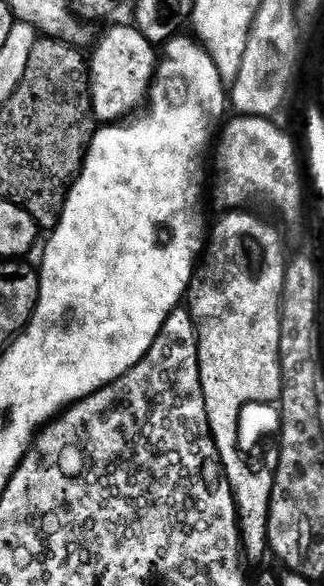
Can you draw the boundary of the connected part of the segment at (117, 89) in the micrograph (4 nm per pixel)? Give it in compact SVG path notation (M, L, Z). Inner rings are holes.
M111 24L109 28L95 40L94 54L88 57L88 109L98 123L122 123L147 104L160 57L133 24Z

